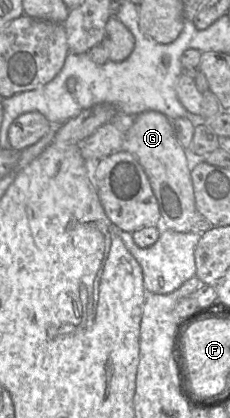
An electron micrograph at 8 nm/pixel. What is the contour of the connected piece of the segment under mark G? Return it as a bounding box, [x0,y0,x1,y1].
[120,111,198,232]

